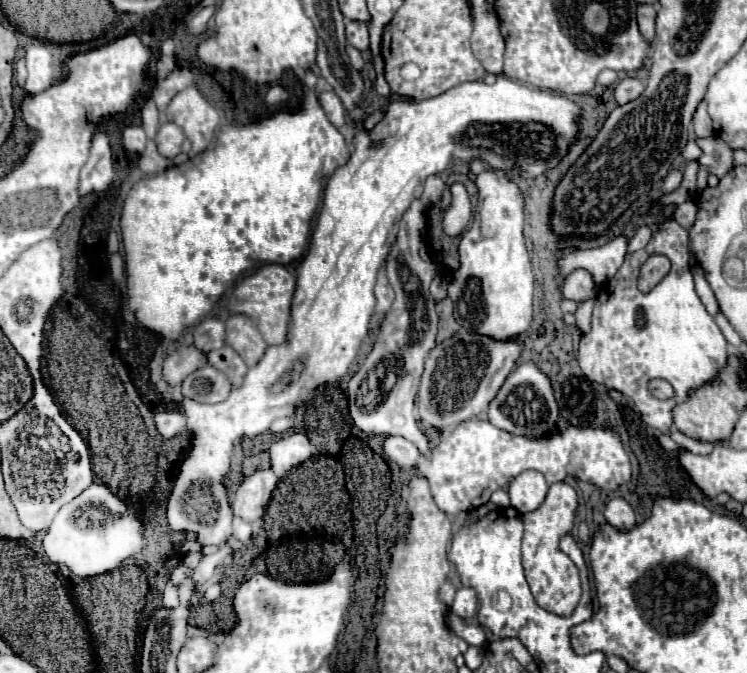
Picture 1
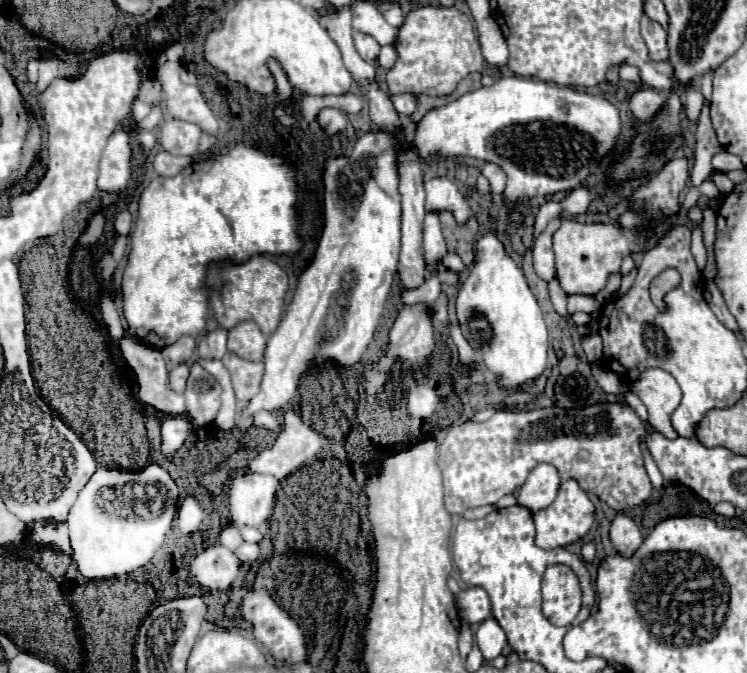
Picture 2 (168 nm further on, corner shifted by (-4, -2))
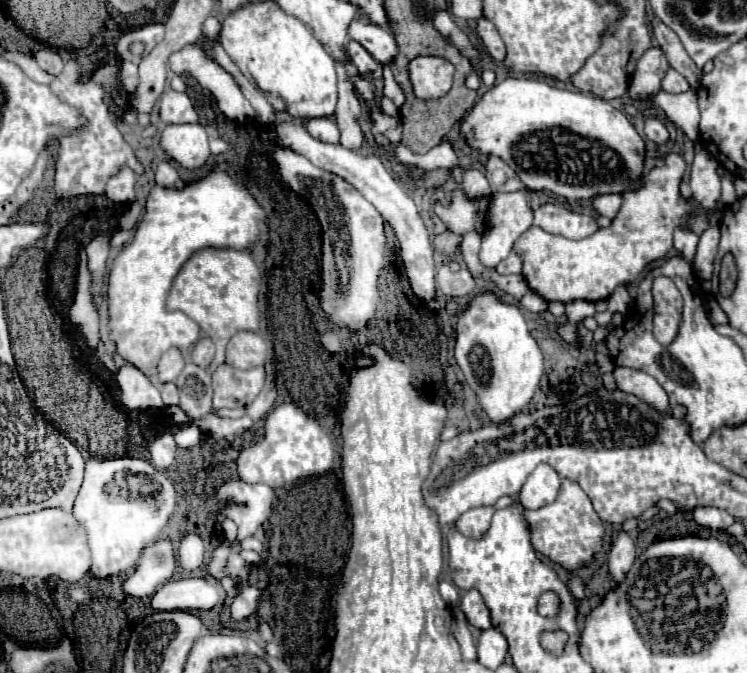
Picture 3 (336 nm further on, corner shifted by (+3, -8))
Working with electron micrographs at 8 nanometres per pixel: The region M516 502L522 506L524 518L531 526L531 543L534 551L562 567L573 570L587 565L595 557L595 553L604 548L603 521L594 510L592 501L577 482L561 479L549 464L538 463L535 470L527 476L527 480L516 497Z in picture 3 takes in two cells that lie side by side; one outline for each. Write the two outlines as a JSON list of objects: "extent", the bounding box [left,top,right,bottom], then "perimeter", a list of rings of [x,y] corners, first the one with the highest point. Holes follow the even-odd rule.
[{"extent":[516,463,561,510],"perimeter":[[[538,463],[535,470],[527,476],[527,480],[520,489],[519,495],[516,497],[516,502],[526,510],[539,510],[543,506],[552,504],[556,500],[559,488],[561,485],[560,475],[549,466],[549,464]]]},{"extent":[523,479,604,569],"perimeter":[[[561,479],[561,485],[552,504],[539,510],[523,509],[524,518],[531,526],[531,543],[536,553],[567,569],[587,565],[595,553],[604,548],[603,521],[592,506],[592,501],[577,482]]]}]

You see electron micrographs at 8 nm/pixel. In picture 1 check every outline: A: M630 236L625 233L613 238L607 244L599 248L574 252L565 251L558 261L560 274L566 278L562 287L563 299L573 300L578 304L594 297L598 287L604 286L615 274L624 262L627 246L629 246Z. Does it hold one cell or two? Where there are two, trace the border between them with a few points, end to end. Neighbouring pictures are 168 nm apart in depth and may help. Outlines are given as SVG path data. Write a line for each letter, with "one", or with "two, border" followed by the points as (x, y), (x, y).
A: two, border (565, 277), (571, 271), (583, 268), (590, 274), (592, 280), (598, 286)

